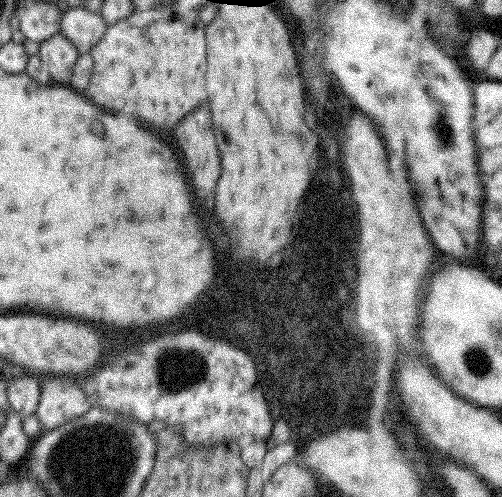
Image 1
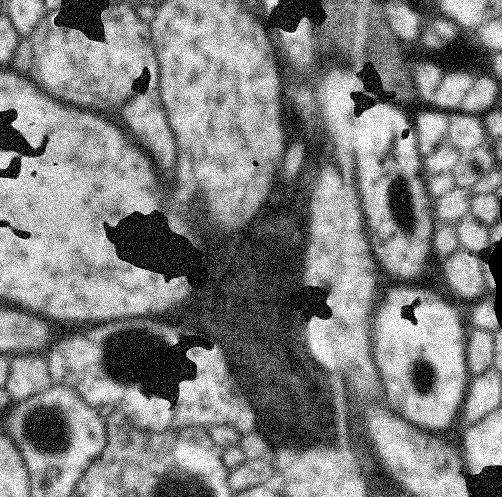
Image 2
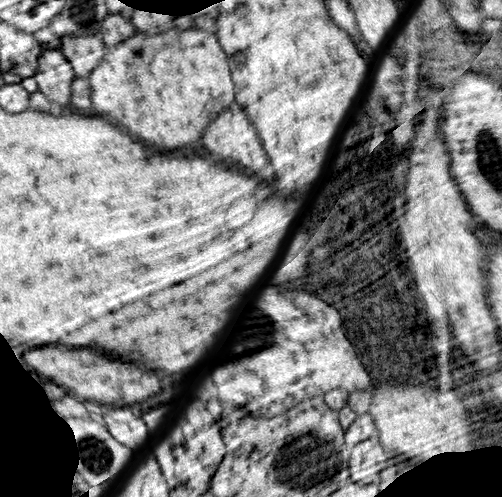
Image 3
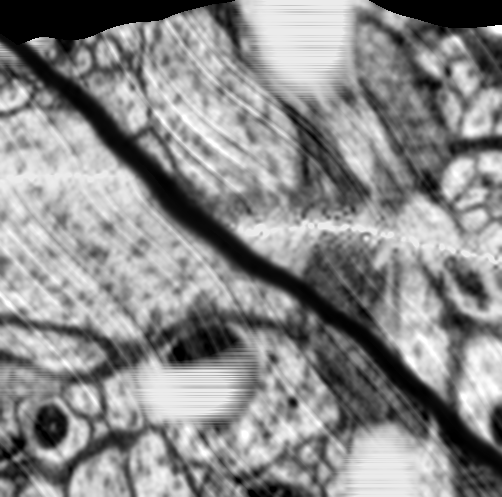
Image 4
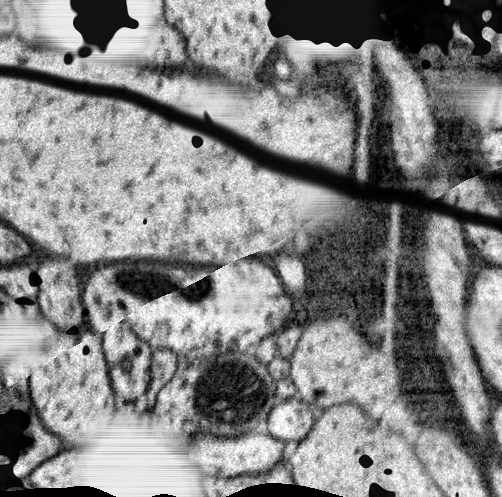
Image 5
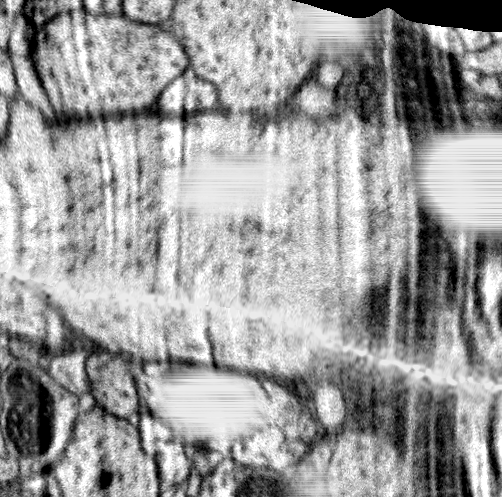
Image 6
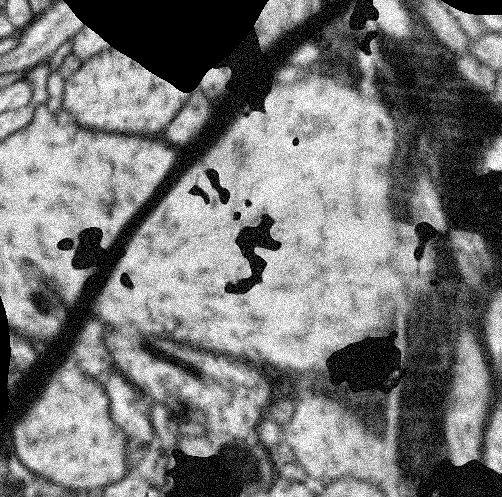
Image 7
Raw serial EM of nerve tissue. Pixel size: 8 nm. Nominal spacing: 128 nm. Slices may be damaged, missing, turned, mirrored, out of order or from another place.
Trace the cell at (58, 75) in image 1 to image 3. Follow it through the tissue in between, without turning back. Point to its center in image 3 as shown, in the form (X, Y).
(54, 77)

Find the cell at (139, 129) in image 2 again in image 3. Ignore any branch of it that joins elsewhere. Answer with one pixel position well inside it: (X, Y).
(231, 135)

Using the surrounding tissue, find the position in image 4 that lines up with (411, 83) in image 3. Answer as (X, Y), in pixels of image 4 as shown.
(370, 146)

